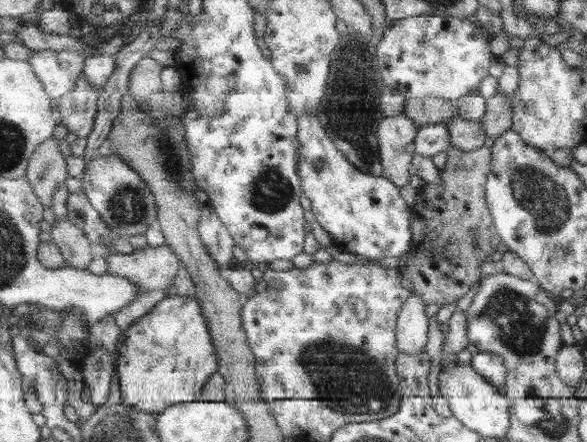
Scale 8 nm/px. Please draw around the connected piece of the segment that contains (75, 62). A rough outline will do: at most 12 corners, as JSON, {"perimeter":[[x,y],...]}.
{"perimeter":[[41,51],[29,62],[54,101],[76,88],[85,60]]}

